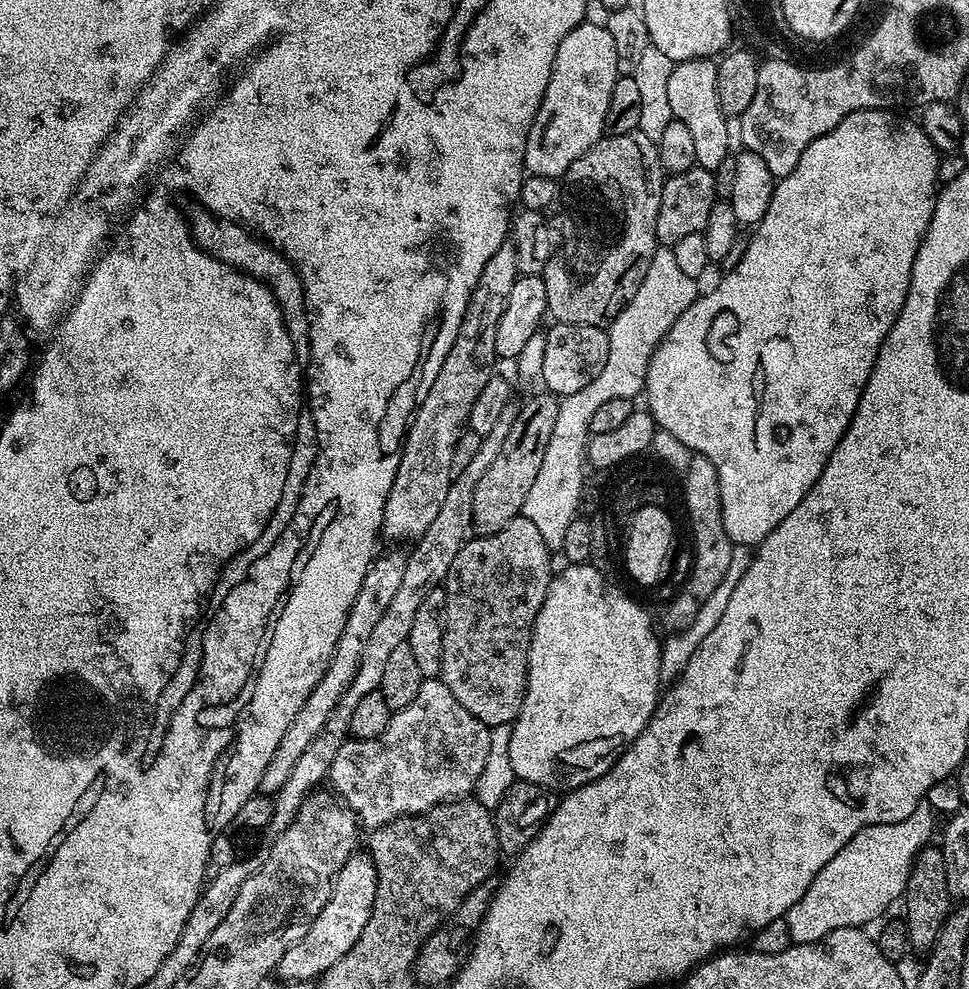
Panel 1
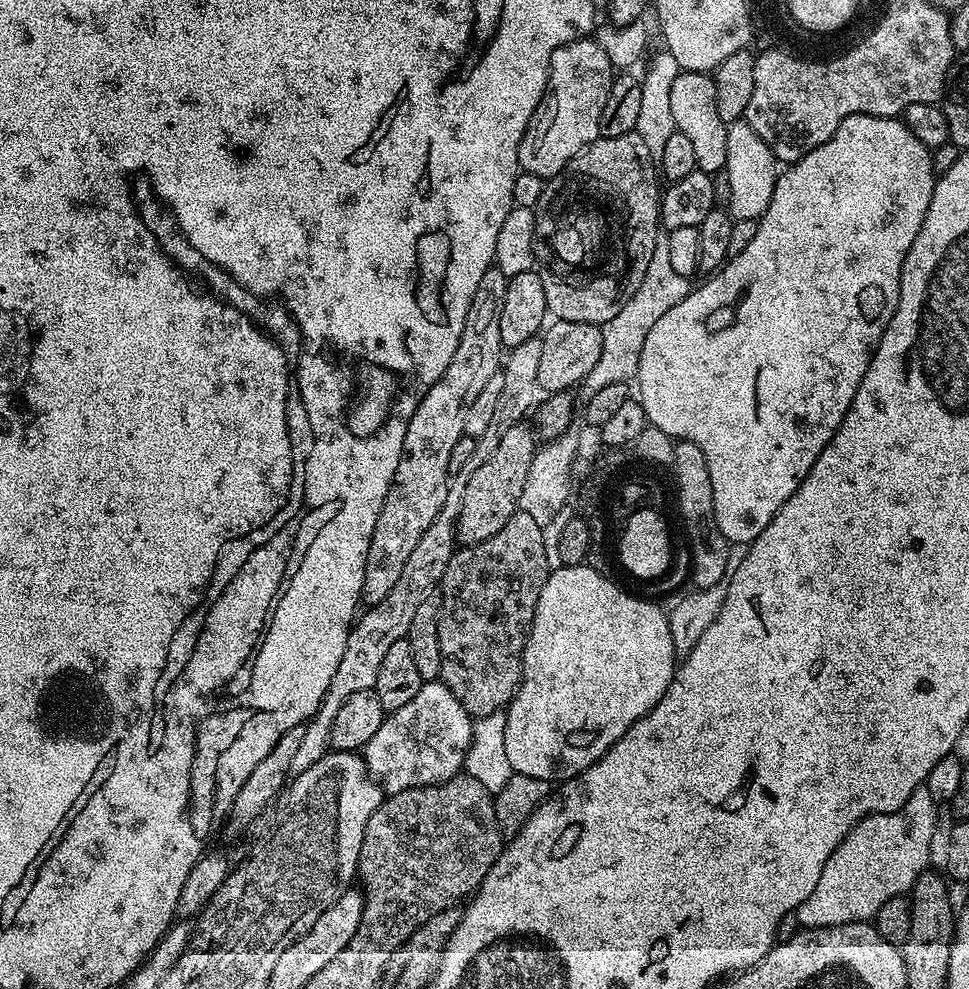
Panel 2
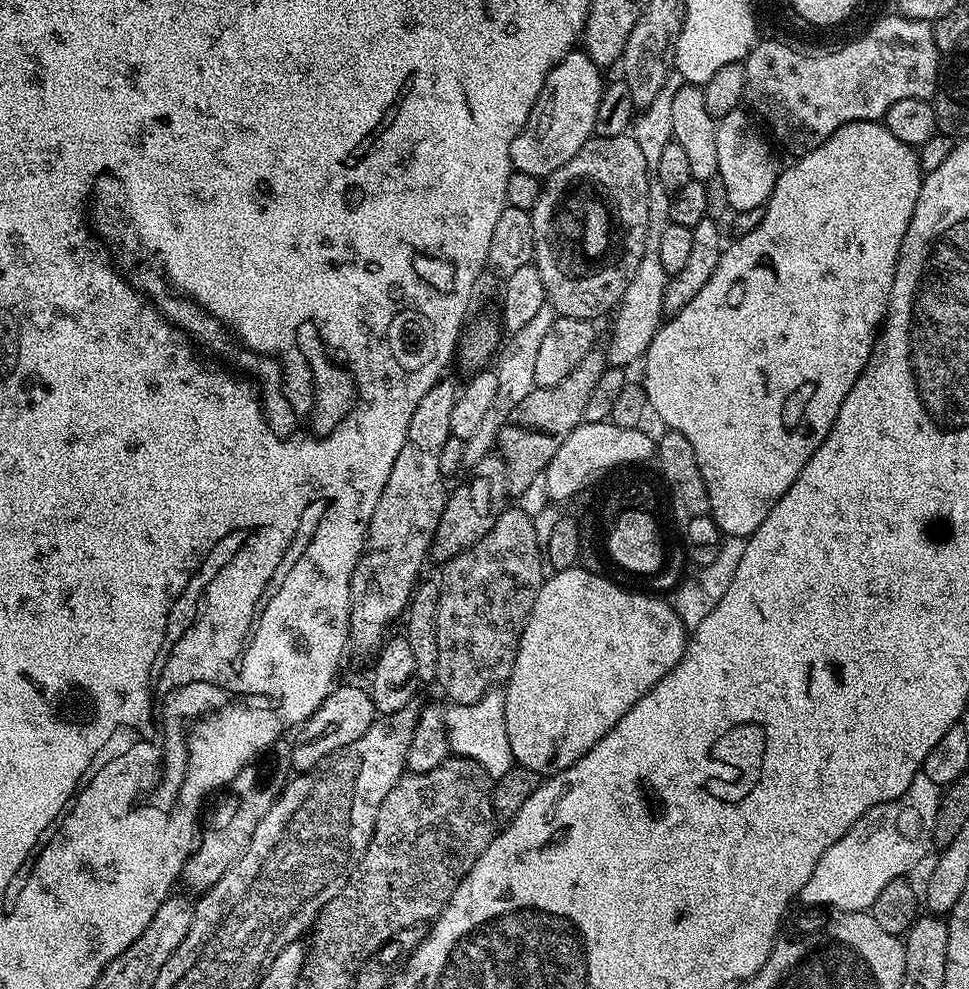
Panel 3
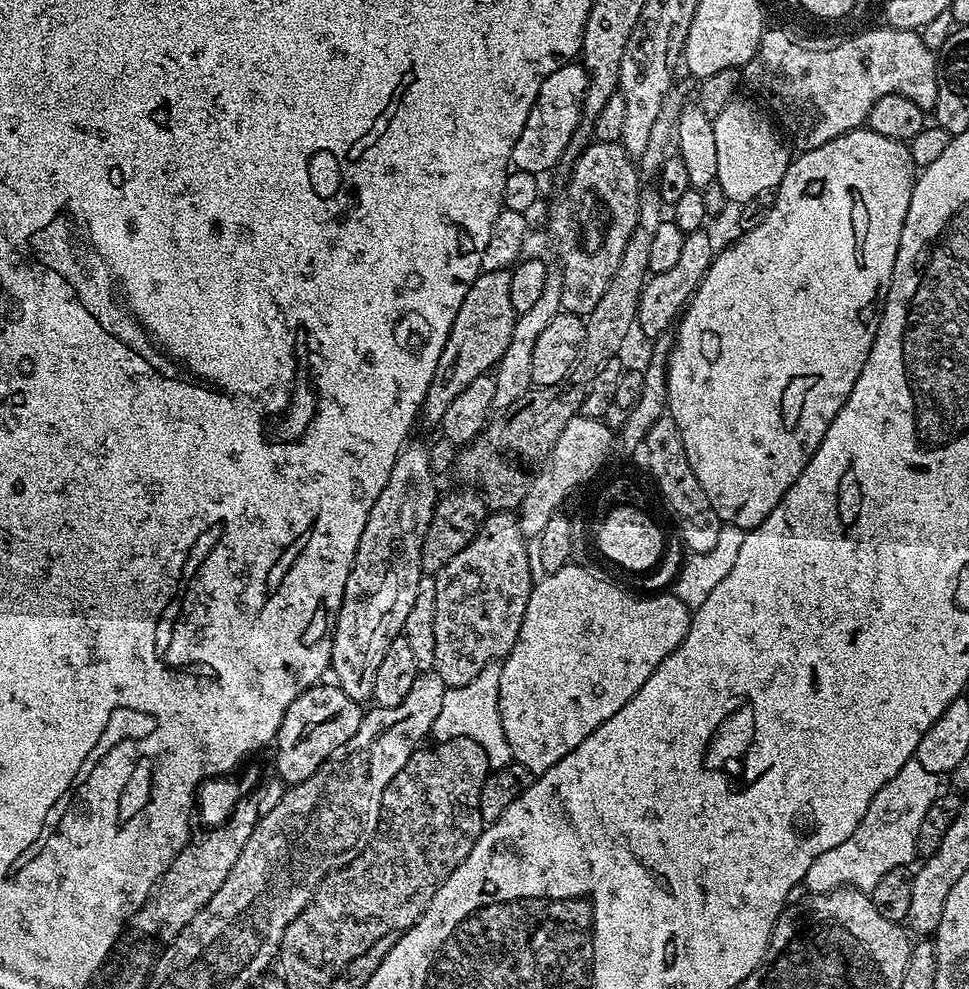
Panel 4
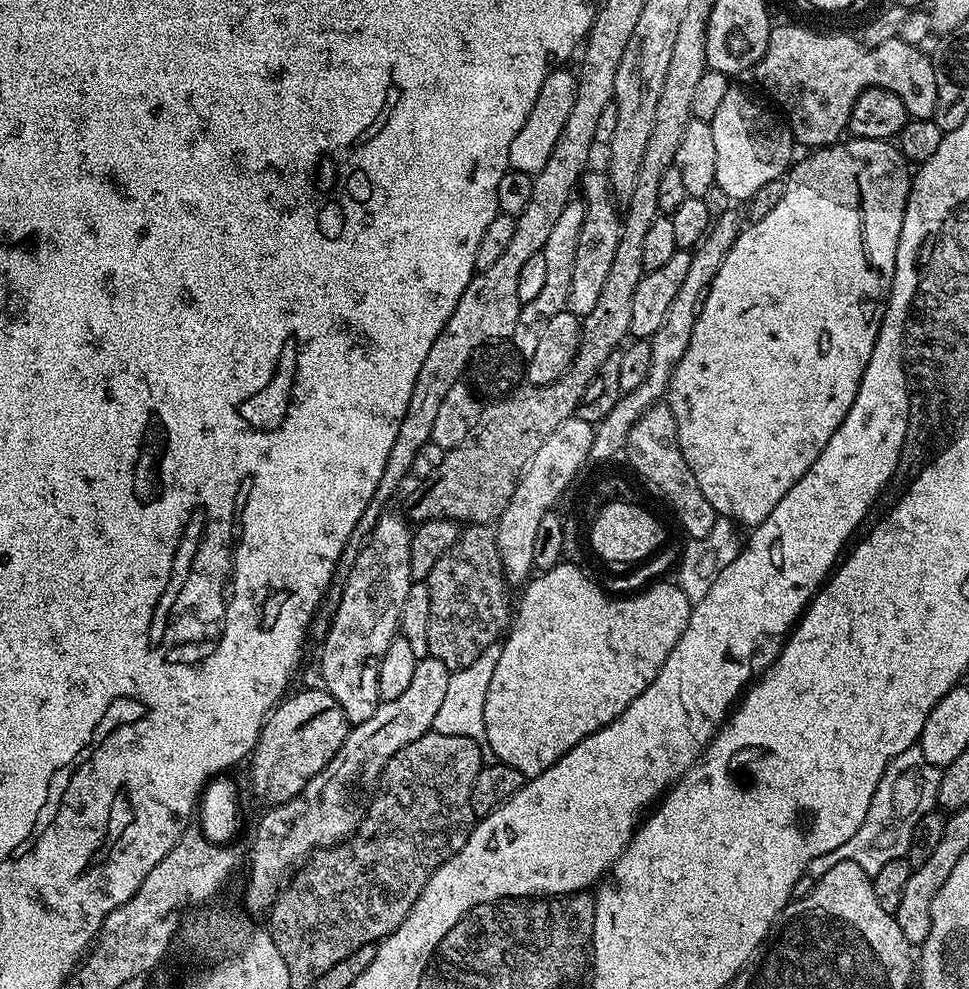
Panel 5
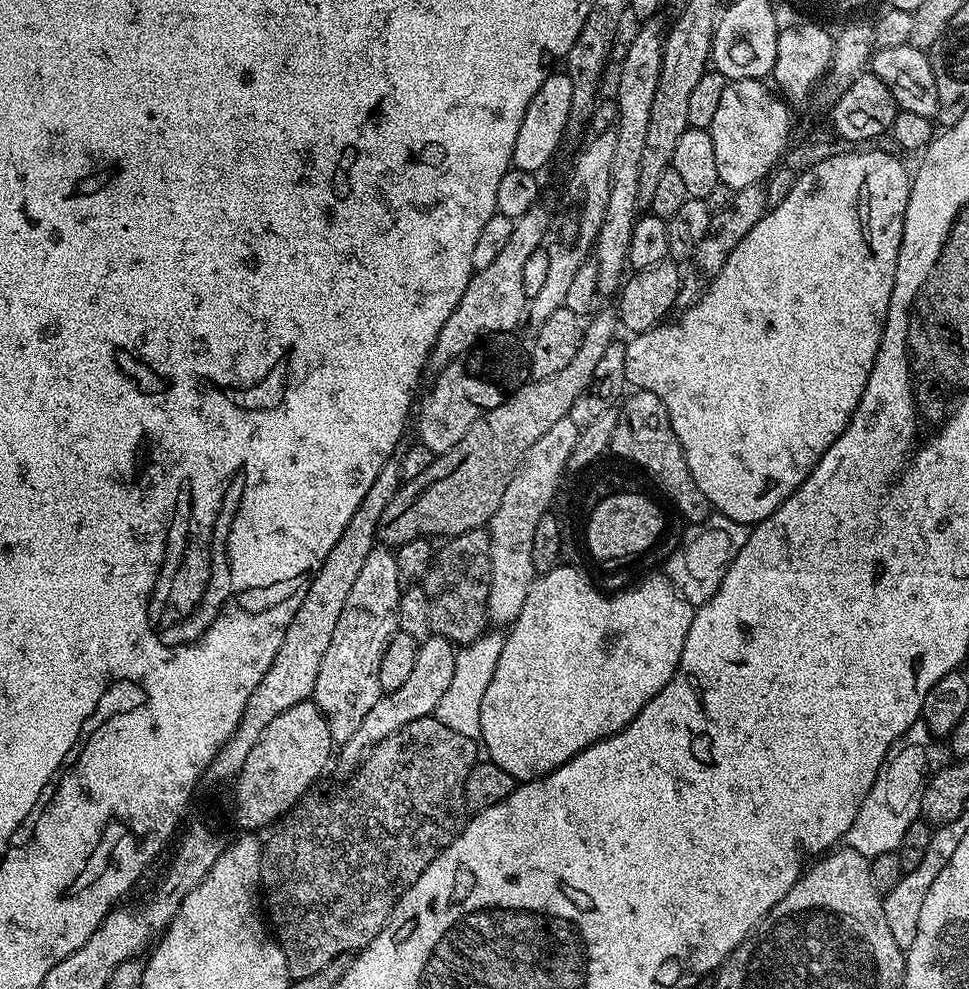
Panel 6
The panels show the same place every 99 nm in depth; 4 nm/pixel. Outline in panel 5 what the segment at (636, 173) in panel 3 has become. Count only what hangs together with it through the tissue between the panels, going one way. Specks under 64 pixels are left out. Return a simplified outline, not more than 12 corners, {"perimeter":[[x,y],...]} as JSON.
{"perimeter":[[603,171],[582,177],[584,222],[567,311],[598,303],[621,209]]}

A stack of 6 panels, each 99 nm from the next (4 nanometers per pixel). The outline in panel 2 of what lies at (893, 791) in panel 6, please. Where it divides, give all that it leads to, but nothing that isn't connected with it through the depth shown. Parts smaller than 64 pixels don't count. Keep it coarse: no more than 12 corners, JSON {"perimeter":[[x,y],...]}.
{"perimeter":[[925,786],[860,820],[794,913],[801,929],[871,921],[929,867]]}

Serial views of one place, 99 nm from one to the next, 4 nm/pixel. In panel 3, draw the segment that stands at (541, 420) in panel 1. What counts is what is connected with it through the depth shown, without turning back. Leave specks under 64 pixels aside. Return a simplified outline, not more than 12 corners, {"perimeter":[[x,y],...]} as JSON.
{"perimeter":[[499,455],[447,493],[431,559],[462,554],[509,499]]}

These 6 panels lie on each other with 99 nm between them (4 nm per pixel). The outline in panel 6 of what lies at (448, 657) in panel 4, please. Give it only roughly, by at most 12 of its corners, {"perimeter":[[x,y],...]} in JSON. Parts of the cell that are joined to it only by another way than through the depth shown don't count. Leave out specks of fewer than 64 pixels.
{"perimeter":[[487,527],[447,537],[423,588],[433,633],[453,645],[484,635]]}

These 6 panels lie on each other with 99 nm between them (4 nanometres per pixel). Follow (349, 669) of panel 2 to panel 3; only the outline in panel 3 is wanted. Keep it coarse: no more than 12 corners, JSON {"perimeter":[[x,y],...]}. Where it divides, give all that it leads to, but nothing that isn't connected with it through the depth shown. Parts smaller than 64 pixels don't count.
{"perimeter":[[545,302],[494,360],[498,394],[465,465],[493,451],[504,421],[536,387],[534,365],[556,311]]}

